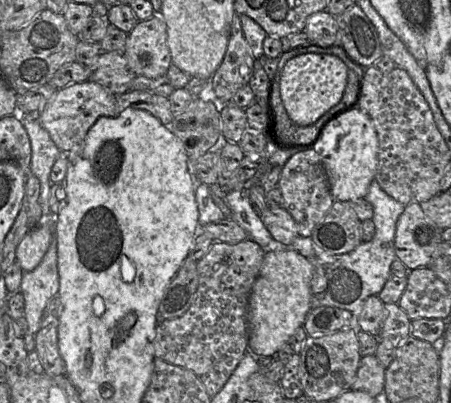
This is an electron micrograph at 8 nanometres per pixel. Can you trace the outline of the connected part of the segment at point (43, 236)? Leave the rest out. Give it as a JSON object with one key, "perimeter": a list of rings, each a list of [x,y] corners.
{"perimeter":[[[38,224],[19,243],[16,262],[24,272],[34,270],[42,261],[52,241],[53,232],[48,224]]]}

